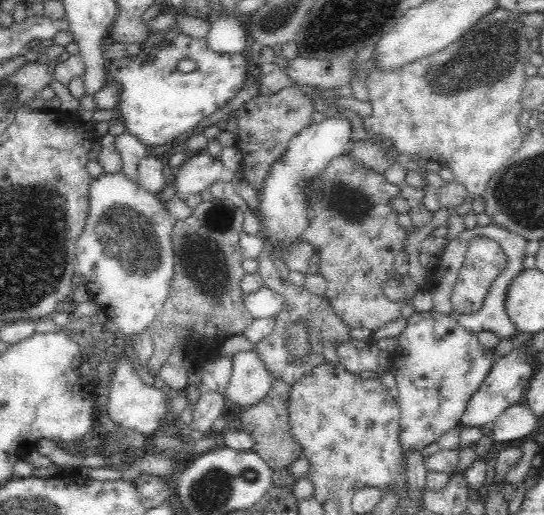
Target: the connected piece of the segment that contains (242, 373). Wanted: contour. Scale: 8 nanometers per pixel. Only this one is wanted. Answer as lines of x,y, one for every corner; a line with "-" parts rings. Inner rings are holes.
255,349
235,353
232,361
230,384
224,395
233,406
255,405
271,389
274,380
271,373

